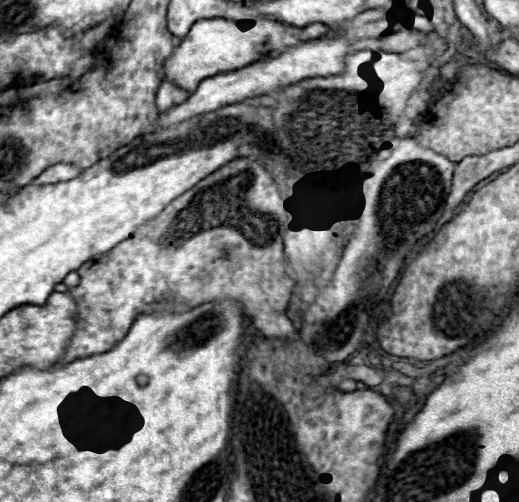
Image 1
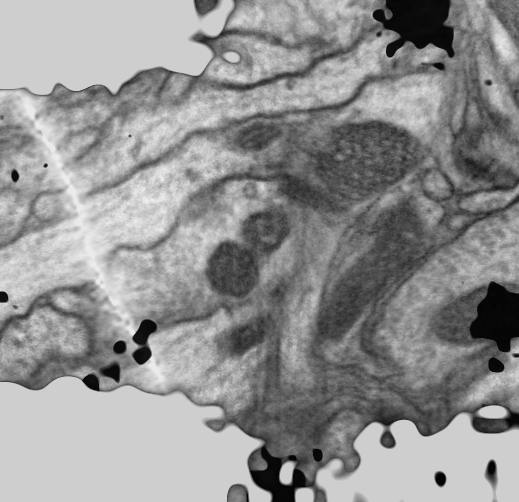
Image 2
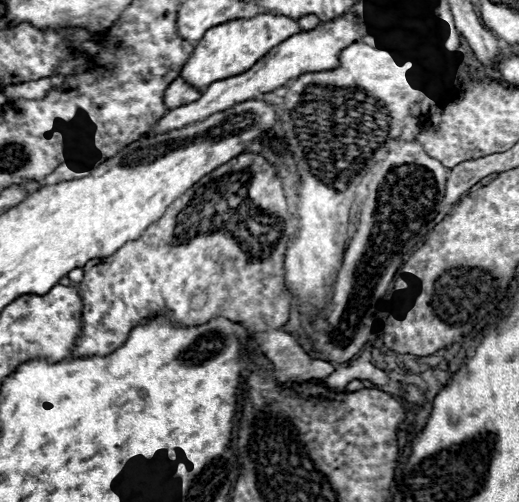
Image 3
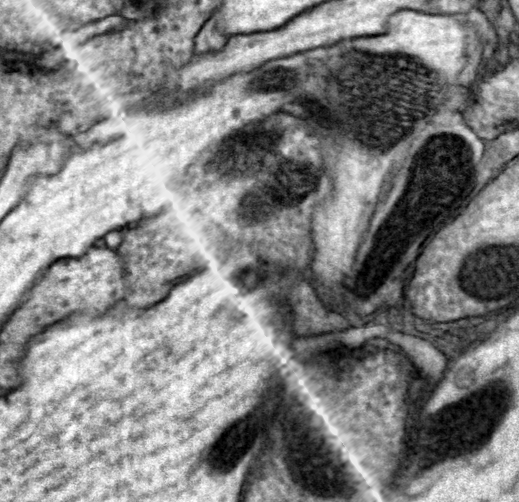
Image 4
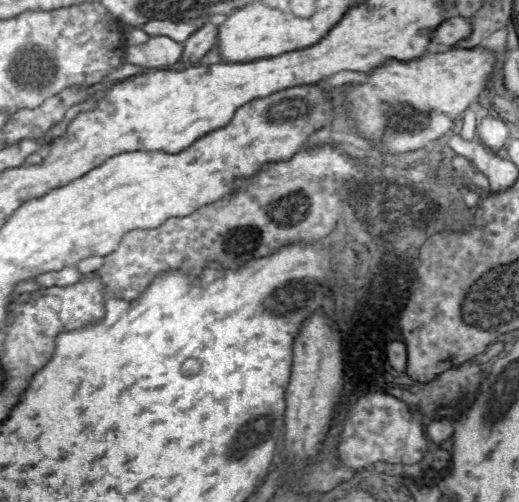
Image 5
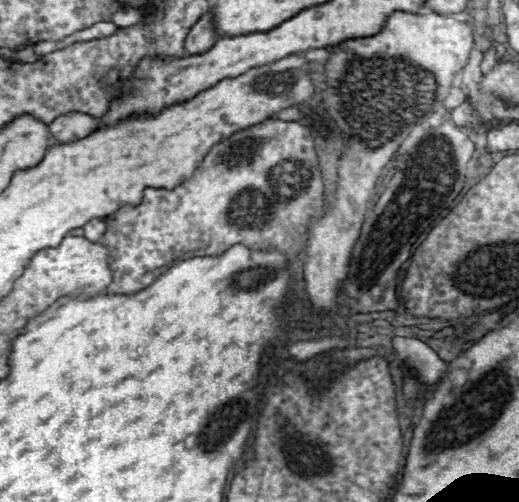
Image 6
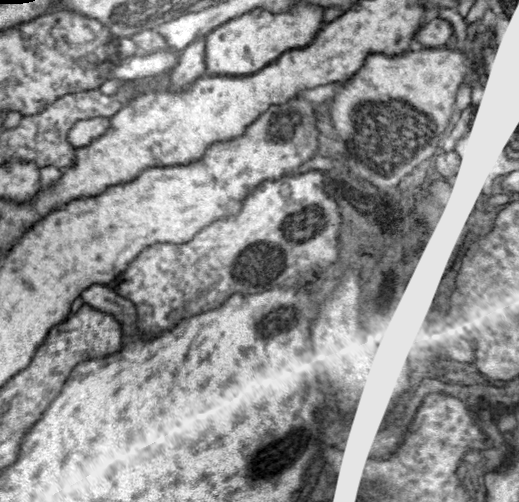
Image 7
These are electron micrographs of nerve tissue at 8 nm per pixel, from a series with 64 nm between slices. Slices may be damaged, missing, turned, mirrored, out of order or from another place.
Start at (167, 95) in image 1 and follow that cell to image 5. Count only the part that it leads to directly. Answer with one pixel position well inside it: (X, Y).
(201, 42)

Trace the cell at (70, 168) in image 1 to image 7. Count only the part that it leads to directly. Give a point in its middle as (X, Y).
(50, 175)

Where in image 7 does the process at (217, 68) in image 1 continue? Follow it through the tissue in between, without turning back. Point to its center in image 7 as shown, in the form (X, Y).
(244, 44)

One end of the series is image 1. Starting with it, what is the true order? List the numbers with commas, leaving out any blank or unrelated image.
1, 3, 4, 6, 2, 7, 5

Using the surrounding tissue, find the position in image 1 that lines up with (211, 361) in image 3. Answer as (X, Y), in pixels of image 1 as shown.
(215, 341)

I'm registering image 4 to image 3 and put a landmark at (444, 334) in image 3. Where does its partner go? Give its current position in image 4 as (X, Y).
(468, 306)

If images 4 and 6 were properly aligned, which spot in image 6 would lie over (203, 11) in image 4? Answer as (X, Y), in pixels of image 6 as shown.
(190, 16)

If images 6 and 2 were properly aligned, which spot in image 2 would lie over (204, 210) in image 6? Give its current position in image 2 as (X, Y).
(186, 271)

